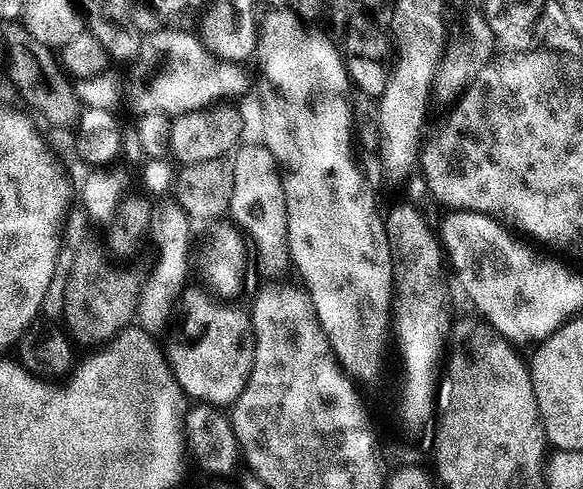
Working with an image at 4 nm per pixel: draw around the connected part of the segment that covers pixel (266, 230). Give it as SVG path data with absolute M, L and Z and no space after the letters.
M266 144L258 145L240 145L234 151L231 162L233 196L229 218L243 231L254 254L253 266L259 269L261 277L267 278L263 280L279 280L286 270L292 269L289 252L289 208L279 161L275 159L273 152L269 152Z

